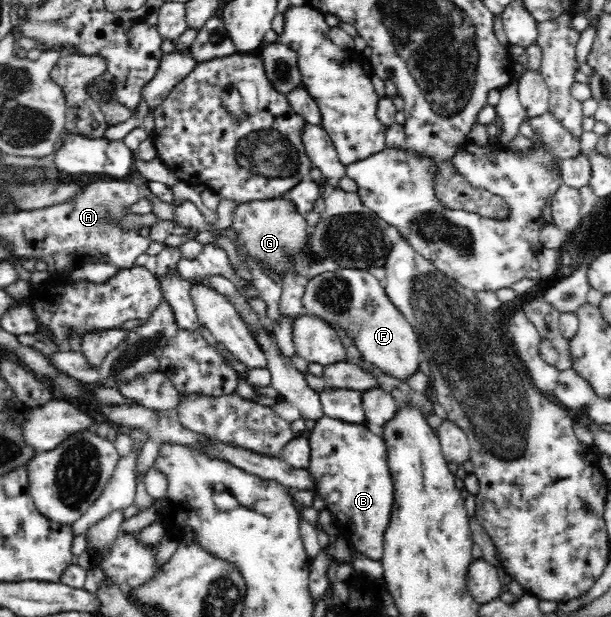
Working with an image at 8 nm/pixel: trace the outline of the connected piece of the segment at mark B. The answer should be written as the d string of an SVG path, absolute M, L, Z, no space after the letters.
M324 416L312 431L306 434L310 443L310 466L308 471L316 477L318 494L328 510L336 515L337 522L347 539L363 554L372 560L383 557L383 540L393 503L393 482L385 460L384 441L379 431L370 426L348 425Z

